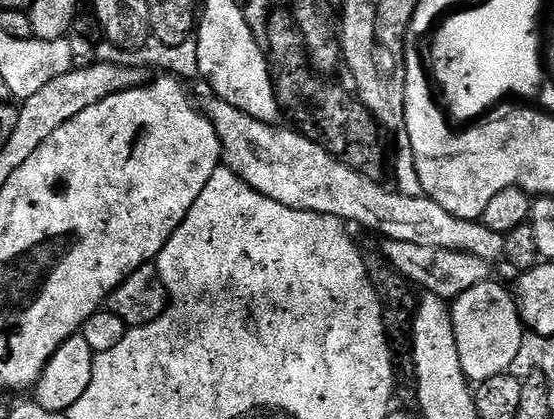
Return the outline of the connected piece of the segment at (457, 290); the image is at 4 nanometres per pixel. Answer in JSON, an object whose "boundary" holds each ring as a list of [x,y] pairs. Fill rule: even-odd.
{"boundary":[[[386,240],[383,253],[391,267],[405,277],[410,286],[425,293],[442,297],[444,301],[454,302],[463,291],[471,291],[479,283],[490,280],[490,262],[479,259],[475,255],[467,255],[463,251],[451,251],[439,247],[419,247],[419,243],[403,243]],[[418,285],[418,286],[417,286]]]}

